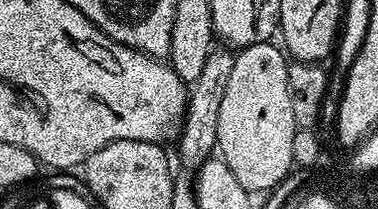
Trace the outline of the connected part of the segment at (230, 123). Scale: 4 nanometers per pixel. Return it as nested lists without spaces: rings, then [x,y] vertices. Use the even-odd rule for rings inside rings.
[[[275,41],[259,42],[243,47],[236,54],[234,68],[222,99],[222,109],[218,112],[218,154],[224,163],[238,176],[238,184],[250,192],[264,190],[270,192],[289,177],[288,169],[293,169],[292,149],[297,124],[290,104],[290,84],[288,83],[289,59],[285,51]]]

